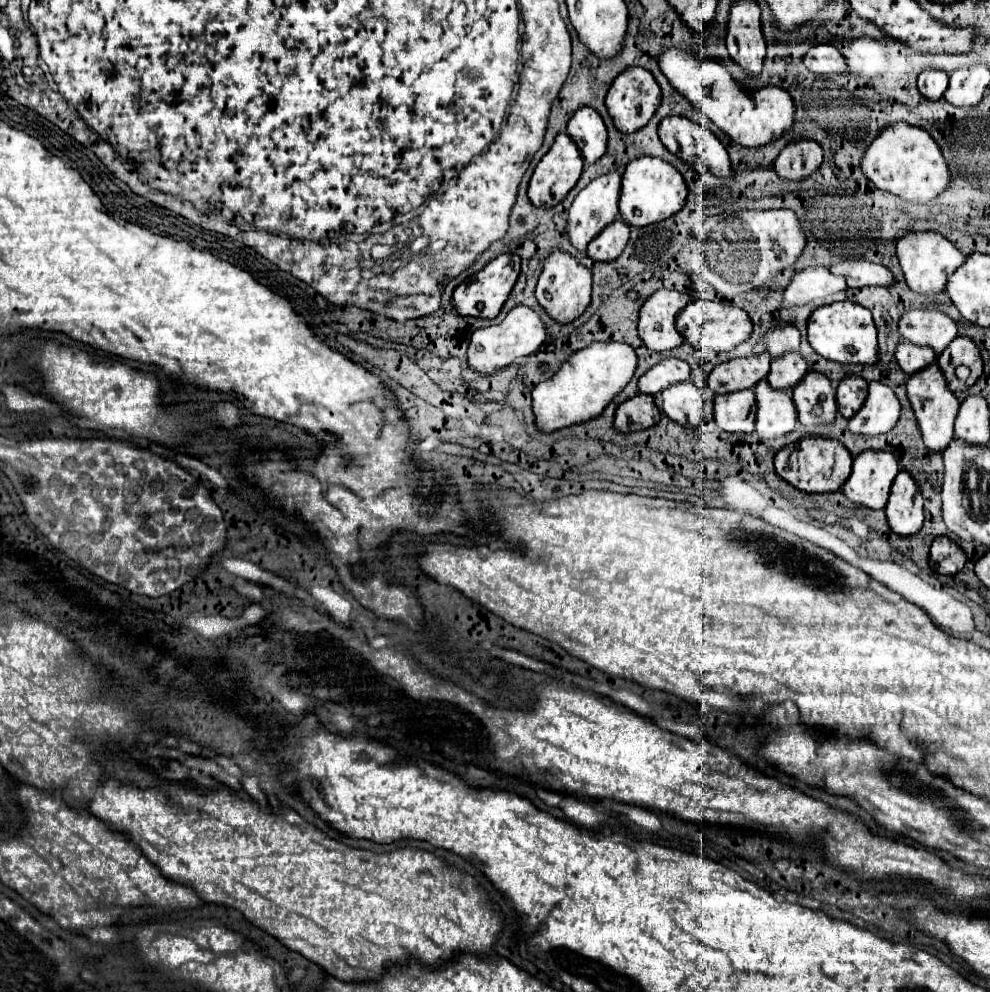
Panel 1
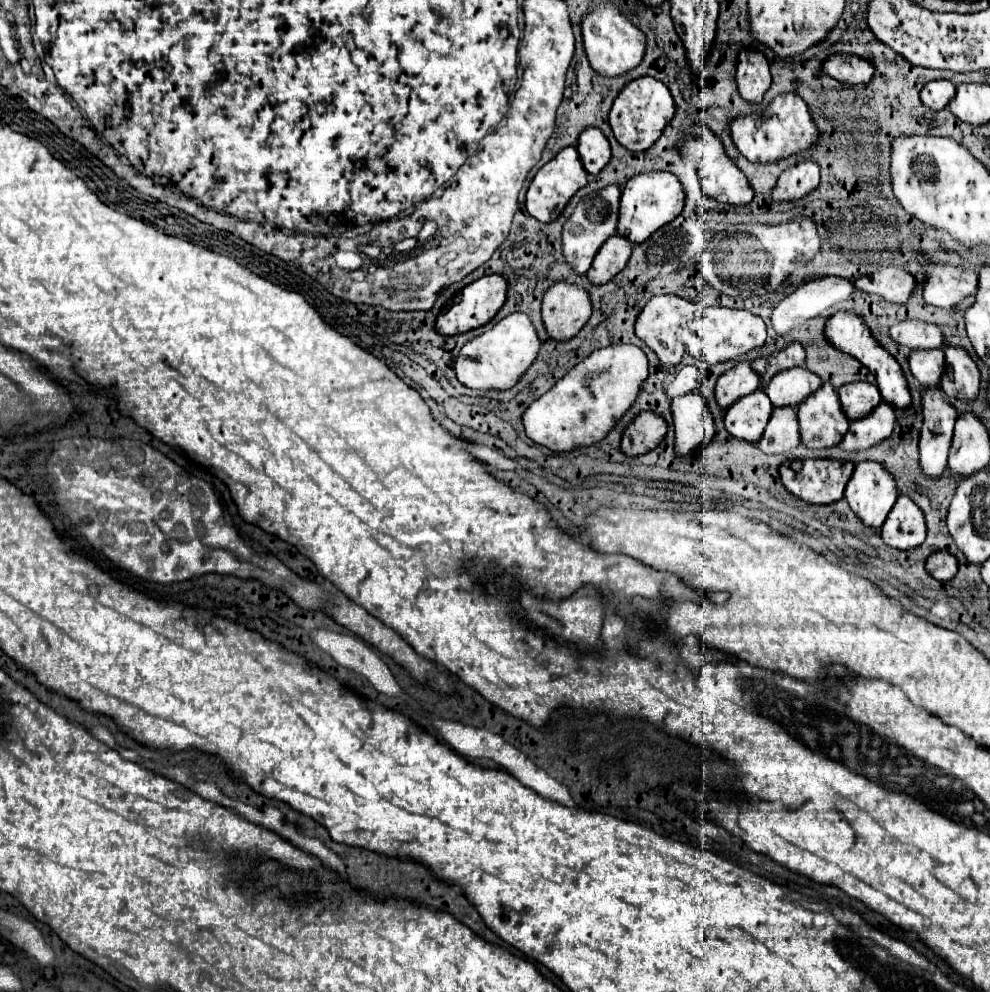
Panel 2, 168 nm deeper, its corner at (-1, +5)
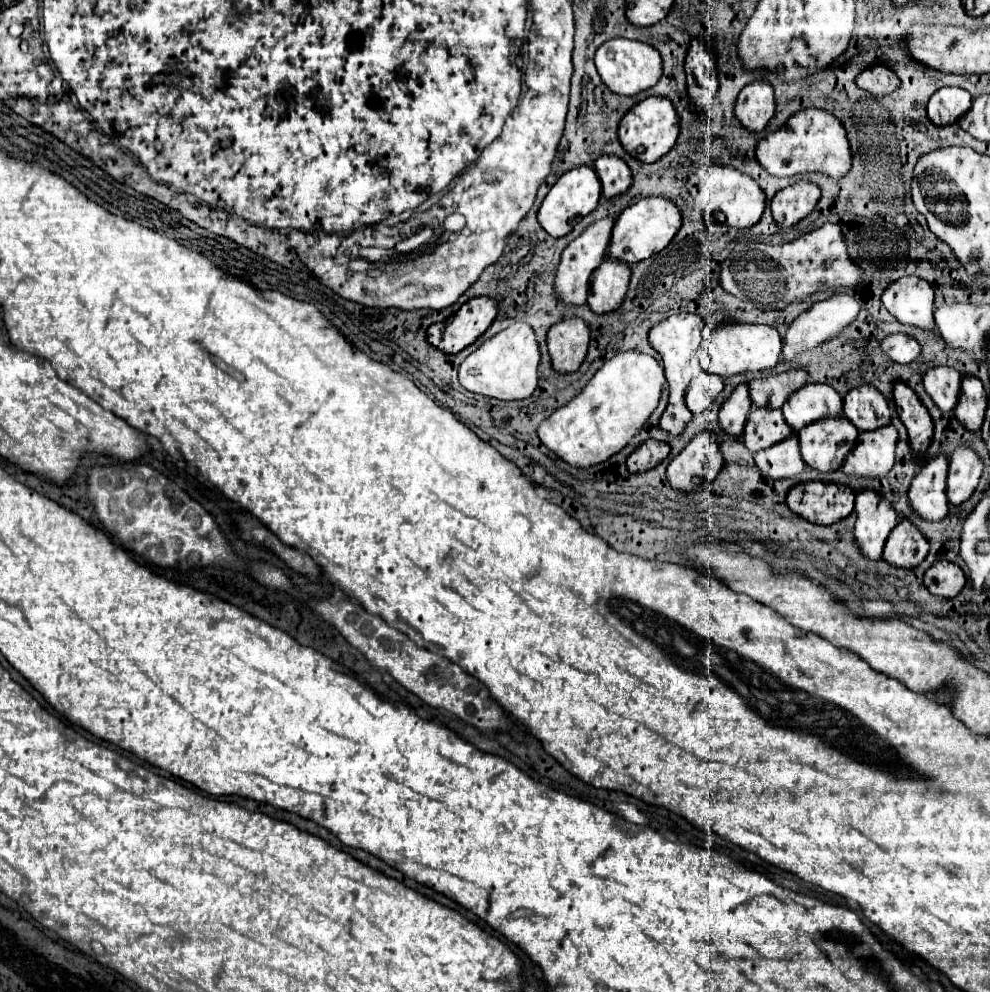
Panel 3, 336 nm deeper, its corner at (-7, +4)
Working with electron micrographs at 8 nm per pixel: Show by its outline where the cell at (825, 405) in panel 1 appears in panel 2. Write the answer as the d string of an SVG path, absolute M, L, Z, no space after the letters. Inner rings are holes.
M824 384L816 396L810 396L798 408L798 424L802 444L812 450L822 450L840 444L850 420L844 416L834 388Z

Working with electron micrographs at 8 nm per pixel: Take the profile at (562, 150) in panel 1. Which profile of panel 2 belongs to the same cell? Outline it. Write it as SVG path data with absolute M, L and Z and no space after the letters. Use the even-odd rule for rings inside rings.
M564 148L564 152L560 152L554 160L550 160L546 166L542 166L538 170L538 174L534 176L528 194L526 194L526 210L530 212L530 216L534 216L536 220L548 224L554 222L564 208L568 206L568 202L572 200L572 196L584 188L588 182L588 172L584 172L584 166L580 164L580 156L576 152L576 148Z

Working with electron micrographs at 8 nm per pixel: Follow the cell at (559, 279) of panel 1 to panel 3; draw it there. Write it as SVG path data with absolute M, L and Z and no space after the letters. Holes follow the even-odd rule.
M566 317L550 327L548 351L552 365L560 373L570 373L580 367L586 357L590 327L582 317Z

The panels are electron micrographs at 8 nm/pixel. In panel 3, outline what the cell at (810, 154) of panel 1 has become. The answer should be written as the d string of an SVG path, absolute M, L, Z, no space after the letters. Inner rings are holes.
M800 179L772 197L770 201L772 217L782 227L792 227L816 207L818 199L820 199L818 185L812 181Z

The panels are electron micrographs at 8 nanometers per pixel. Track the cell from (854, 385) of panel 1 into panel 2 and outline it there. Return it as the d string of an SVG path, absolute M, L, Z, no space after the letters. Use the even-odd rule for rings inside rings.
M852 382L838 390L840 404L844 414L850 420L860 420L868 416L880 404L880 392L874 384L868 382Z

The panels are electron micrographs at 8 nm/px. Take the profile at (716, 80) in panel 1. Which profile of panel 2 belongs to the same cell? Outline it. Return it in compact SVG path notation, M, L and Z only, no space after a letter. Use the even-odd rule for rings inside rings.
M780 94L770 102L764 116L760 118L744 116L740 120L732 120L730 128L732 128L732 140L736 148L742 152L742 156L758 164L776 162L776 160L806 152L814 148L820 140L820 130L812 120L808 104L798 94Z

